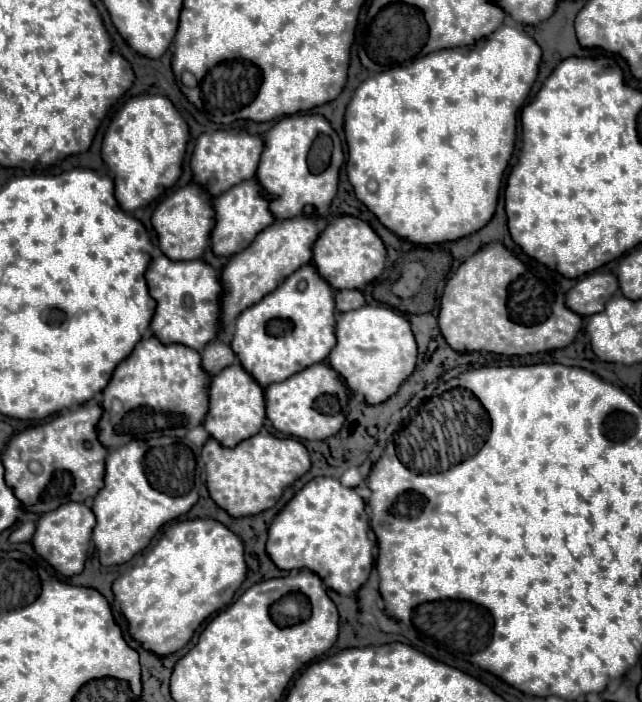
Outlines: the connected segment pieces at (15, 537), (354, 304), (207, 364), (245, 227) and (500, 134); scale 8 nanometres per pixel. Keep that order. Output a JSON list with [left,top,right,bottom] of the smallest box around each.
[[9,521,35,543],[335,289,365,313],[201,339,235,377],[211,179,273,257],[343,25,541,245]]

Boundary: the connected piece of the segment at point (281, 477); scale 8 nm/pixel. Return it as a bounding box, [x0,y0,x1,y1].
[201,433,311,517]

